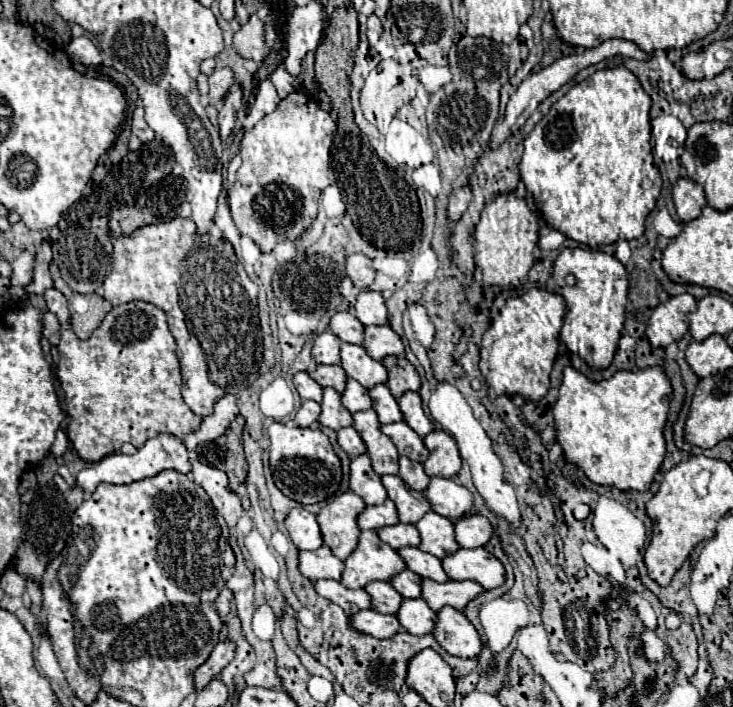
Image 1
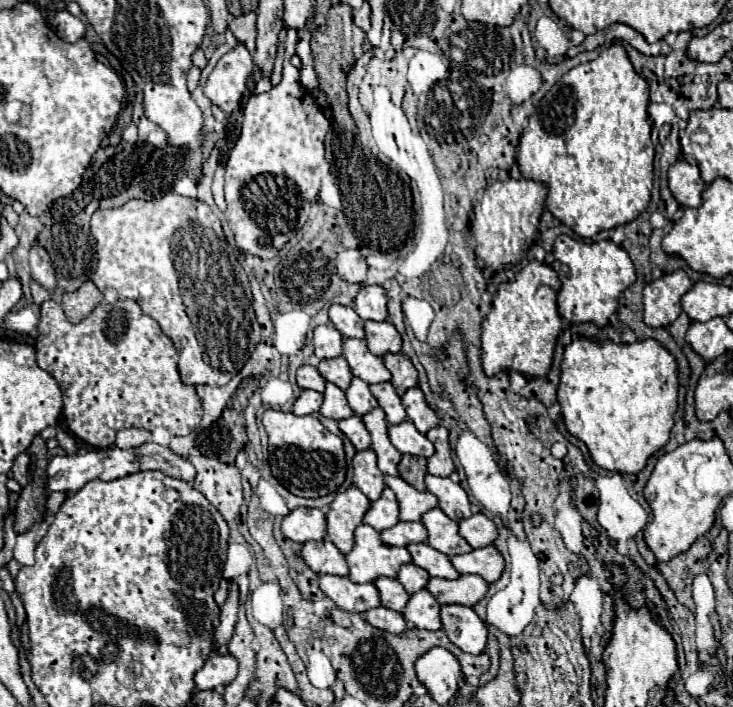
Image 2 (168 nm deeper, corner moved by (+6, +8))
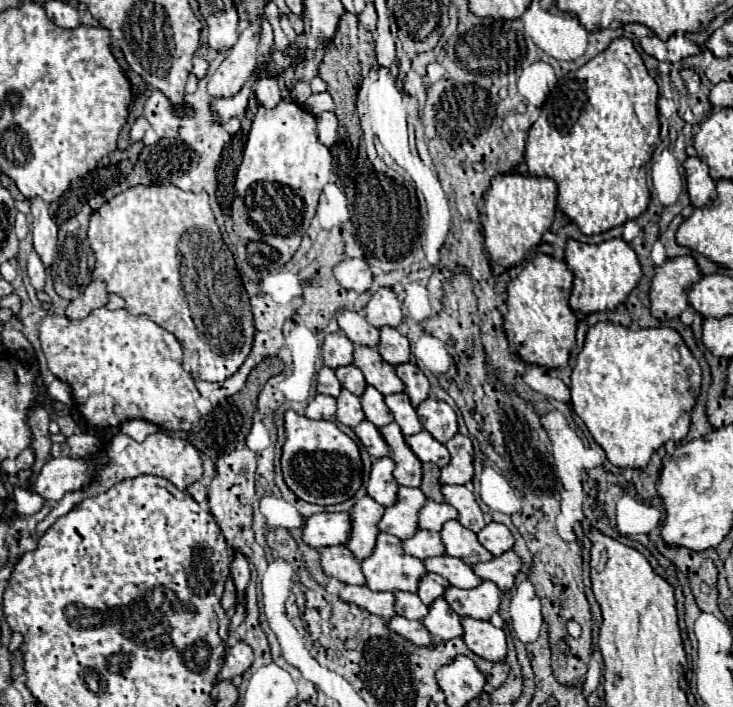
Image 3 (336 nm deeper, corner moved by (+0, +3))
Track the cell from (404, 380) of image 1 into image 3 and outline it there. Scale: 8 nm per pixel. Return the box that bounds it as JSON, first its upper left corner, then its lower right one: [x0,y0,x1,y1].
[396,363,430,407]

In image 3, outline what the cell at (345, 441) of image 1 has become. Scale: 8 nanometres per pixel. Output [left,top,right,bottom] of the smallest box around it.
[354,419,390,459]

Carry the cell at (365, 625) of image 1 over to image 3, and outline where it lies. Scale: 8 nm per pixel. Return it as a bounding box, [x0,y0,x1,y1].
[388,615,434,647]

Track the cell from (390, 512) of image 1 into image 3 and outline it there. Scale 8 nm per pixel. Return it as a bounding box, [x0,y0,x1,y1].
[378,487,426,539]

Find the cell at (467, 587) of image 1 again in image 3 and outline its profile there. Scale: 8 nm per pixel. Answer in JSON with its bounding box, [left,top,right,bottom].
[444,581,502,621]

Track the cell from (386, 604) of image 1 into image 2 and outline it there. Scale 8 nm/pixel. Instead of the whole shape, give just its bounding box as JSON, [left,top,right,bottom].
[374,578,410,610]

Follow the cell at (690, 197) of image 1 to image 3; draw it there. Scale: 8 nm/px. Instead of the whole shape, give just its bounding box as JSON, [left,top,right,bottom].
[684,157,716,207]

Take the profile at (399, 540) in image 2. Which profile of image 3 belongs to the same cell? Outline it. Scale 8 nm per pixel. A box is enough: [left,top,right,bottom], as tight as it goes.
[404,529,446,561]

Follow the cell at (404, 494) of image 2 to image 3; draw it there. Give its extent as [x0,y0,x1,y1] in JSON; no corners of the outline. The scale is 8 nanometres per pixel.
[420,501,458,531]

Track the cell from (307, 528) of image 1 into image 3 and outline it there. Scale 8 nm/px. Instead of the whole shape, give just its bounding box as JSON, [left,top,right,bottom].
[304,513,352,547]

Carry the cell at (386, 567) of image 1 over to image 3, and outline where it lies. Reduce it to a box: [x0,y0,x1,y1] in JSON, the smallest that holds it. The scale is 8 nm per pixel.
[362,533,428,593]

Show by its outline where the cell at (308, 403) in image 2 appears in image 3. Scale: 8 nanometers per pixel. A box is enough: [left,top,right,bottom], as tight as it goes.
[306,393,336,419]

